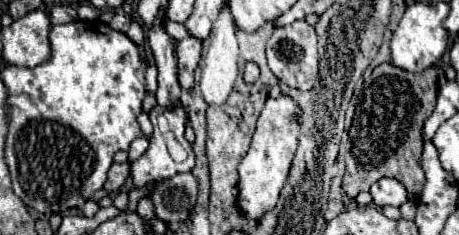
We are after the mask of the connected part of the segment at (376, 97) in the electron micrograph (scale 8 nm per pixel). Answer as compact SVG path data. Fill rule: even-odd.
M381 64L365 80L355 108L353 126L349 130L351 148L345 154L347 172L343 176L343 190L347 196L355 198L359 192L369 190L379 178L389 176L407 188L411 202L419 200L425 184L425 174L419 164L423 150L421 130L425 120L433 114L439 92L437 78L441 74L443 70L439 66L431 66L419 74L409 74L393 64Z

